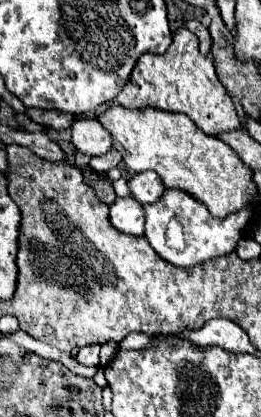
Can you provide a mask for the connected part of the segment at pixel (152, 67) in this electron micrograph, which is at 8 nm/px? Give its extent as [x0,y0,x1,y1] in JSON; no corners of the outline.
[115,28,243,136]

